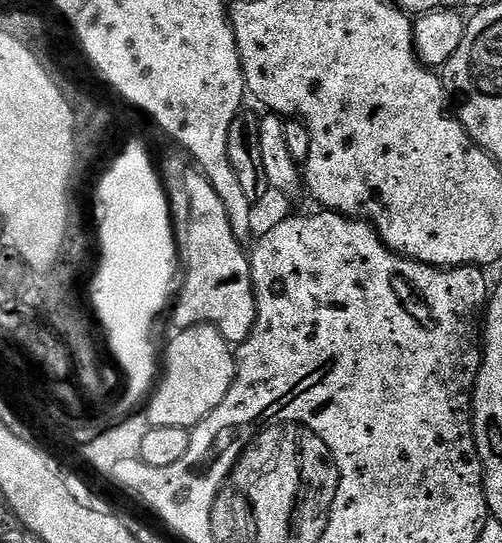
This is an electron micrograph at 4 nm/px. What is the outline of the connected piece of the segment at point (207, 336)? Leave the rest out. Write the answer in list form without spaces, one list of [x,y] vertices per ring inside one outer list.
[[[192,325],[189,329],[179,330],[175,336],[169,343],[168,350],[165,353],[163,350],[162,353],[162,376],[146,405],[147,424],[152,427],[178,427],[191,431],[199,421],[210,415],[210,411],[214,411],[214,407],[218,407],[218,403],[222,403],[222,399],[226,399],[236,378],[238,357],[229,341],[212,325]]]

